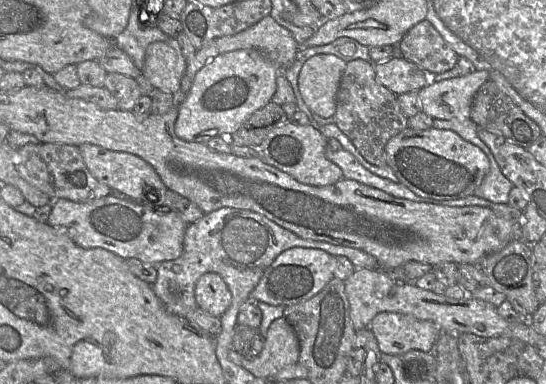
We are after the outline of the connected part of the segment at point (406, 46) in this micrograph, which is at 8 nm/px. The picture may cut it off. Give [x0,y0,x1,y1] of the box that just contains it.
[399,19,459,74]

